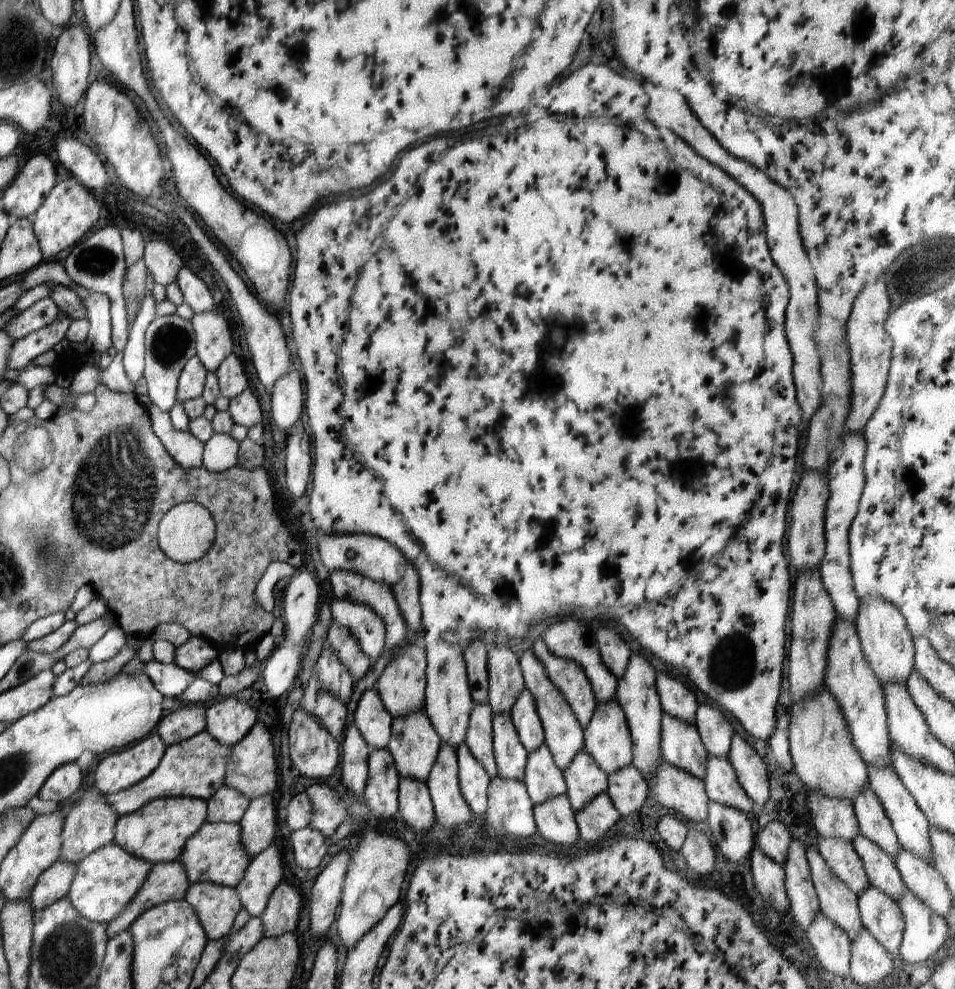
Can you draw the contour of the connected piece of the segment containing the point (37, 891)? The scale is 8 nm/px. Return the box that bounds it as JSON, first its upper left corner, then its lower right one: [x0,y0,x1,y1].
[26,860,77,910]

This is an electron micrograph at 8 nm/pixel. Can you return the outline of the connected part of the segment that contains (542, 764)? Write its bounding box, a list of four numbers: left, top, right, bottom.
[523,744,567,806]

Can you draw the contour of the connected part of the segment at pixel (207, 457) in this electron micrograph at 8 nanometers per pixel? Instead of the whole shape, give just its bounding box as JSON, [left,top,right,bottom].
[203,433,239,472]

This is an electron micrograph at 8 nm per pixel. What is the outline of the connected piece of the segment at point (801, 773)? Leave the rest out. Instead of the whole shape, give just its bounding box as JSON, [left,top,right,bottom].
[789,690,869,800]

